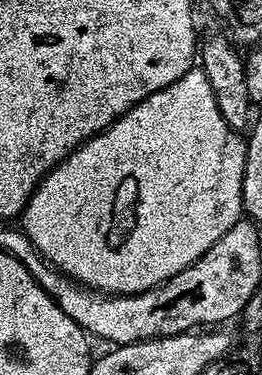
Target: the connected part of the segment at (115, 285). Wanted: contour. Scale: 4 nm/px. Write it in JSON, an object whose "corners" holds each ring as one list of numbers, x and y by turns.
{"corners":[[195,67,184,75,180,75,176,83,168,83,168,87,148,95,146,101,129,109,123,117,113,121,104,132,90,137,77,149,72,150,34,188,34,193,28,199,26,208,20,214,20,225,39,253,51,265,60,267,70,280,77,281,78,284,103,295,143,293,149,289,155,289,157,285,163,285,168,279,172,279,172,275,184,271,184,267,200,259,200,255,204,255,204,251,208,251,208,247,212,247,212,243,216,243,216,239,220,239,224,231,232,228,237,221,243,220,242,180,245,162,246,147,243,138,235,130,230,129,228,123,224,123,224,115,220,115,220,107,216,107,216,95,212,95,208,75,204,75,201,67]]}

